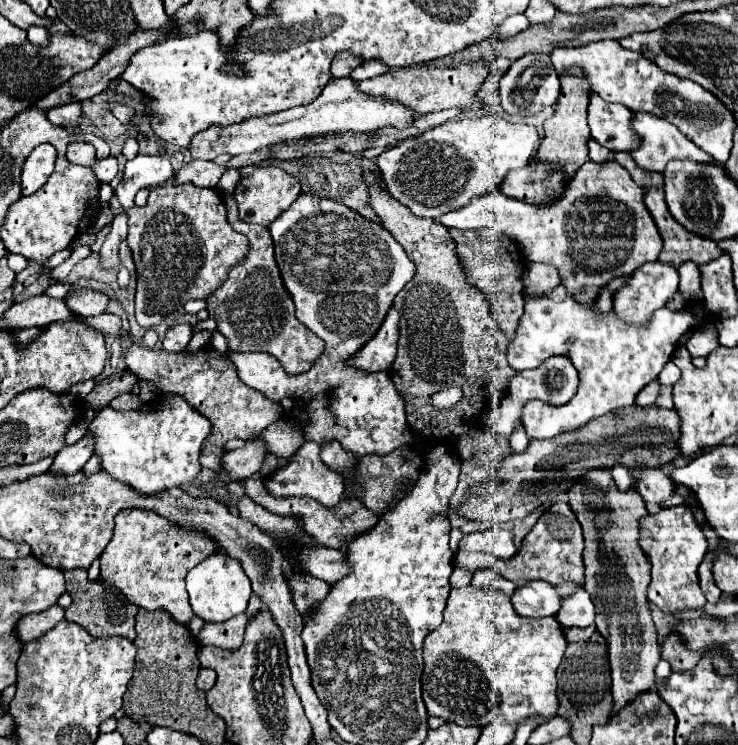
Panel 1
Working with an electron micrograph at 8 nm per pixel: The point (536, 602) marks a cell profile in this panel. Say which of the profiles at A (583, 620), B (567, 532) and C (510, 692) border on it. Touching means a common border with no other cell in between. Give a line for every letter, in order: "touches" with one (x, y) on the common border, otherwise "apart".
A: touches (560, 606)
B: touches (540, 580)
C: touches (527, 616)

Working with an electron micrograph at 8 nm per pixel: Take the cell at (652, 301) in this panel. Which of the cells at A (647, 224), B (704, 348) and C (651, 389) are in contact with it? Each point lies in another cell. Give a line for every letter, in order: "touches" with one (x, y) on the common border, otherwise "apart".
A: touches (642, 264)
B: apart
C: apart

